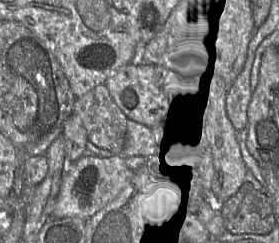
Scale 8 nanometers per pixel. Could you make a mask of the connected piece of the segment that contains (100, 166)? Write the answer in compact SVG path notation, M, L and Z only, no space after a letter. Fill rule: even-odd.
M84 155L75 163L69 164L64 171L52 218L78 217L88 220L114 200L131 183L133 176L134 171L127 167L121 155L110 158Z

